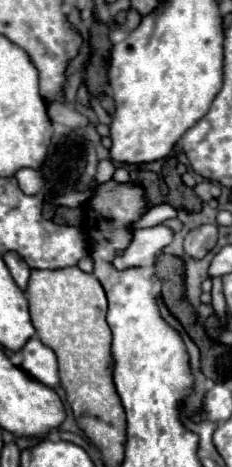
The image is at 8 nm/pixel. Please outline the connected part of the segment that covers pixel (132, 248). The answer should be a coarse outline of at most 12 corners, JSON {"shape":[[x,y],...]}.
{"shape":[[166,226],[134,230],[112,260],[116,270],[152,268],[172,242]]}

